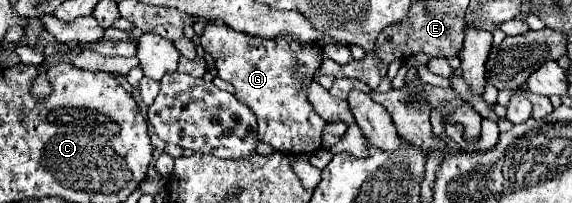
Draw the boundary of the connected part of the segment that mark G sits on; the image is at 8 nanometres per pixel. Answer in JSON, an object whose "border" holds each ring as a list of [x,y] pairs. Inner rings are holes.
{"border":[[[212,22],[212,24],[206,24],[204,34],[200,36],[200,44],[202,44],[202,48],[204,48],[206,52],[210,52],[210,54],[214,56],[216,68],[218,68],[218,78],[230,82],[230,84],[236,88],[236,94],[234,94],[234,96],[236,96],[242,104],[246,104],[246,106],[256,114],[256,118],[258,118],[258,140],[260,140],[260,142],[268,142],[270,146],[274,146],[278,152],[284,152],[284,154],[308,154],[308,156],[312,156],[312,154],[316,154],[316,152],[322,148],[322,130],[324,130],[324,126],[326,126],[326,120],[320,118],[320,116],[312,110],[312,104],[308,102],[308,98],[306,98],[306,94],[304,94],[304,84],[314,78],[314,74],[316,74],[316,70],[318,70],[318,66],[320,66],[320,62],[322,62],[320,54],[314,50],[316,44],[302,44],[302,42],[296,42],[296,38],[290,38],[290,36],[284,36],[284,38],[256,38],[256,36],[248,36],[248,34],[236,32],[236,30],[228,28],[228,26],[224,26],[224,24],[214,24],[214,22]]]}

